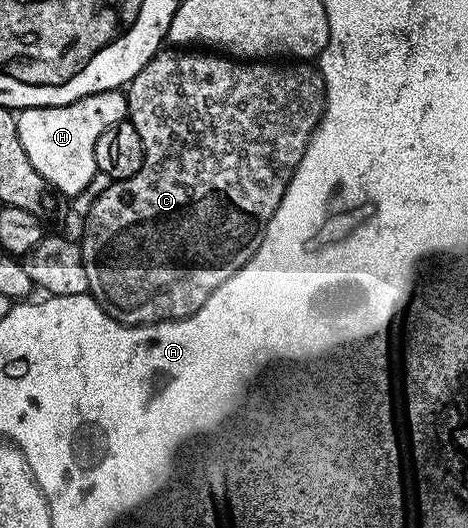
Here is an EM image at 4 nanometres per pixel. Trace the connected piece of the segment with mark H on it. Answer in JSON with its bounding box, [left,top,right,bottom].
[16,89,129,194]

